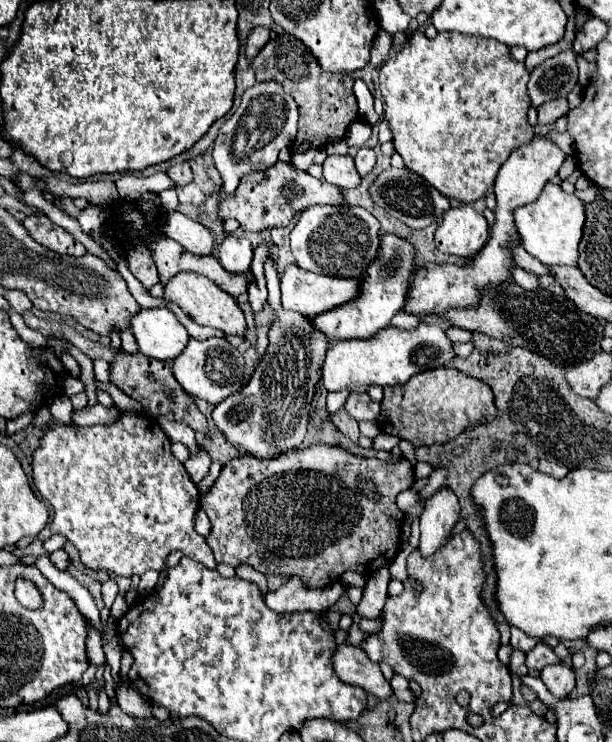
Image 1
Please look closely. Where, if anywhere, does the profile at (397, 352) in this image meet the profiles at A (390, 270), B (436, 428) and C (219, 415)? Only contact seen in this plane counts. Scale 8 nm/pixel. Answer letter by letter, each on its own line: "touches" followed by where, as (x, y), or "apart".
A: touches (362, 338)
B: touches (415, 374)
C: touches (324, 359)

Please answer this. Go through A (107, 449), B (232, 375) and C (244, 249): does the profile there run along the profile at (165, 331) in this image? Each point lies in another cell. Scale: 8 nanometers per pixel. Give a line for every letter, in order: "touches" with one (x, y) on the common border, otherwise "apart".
A: apart
B: touches (181, 350)
C: apart

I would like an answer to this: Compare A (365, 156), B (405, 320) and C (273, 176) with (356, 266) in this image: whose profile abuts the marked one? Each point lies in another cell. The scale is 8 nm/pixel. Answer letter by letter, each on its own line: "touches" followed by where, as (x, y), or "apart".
A: apart
B: apart
C: touches (316, 205)

